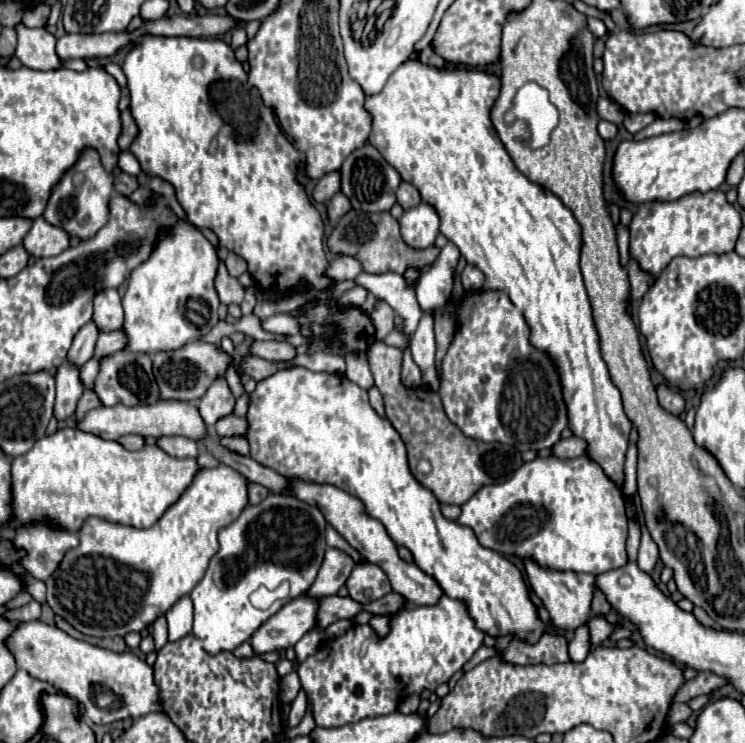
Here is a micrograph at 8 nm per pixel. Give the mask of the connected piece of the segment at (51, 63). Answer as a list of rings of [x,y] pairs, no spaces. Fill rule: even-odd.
[[[17,25],[17,51],[15,57],[29,69],[35,71],[55,71],[63,69],[63,61],[55,53],[57,37],[49,31],[41,29],[27,29],[23,25]]]

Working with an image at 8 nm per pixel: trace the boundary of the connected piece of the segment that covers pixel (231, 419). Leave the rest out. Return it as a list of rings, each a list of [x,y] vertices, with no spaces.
[[[237,415],[221,417],[213,427],[215,427],[215,433],[219,437],[223,437],[223,435],[245,435],[245,419],[237,417]]]

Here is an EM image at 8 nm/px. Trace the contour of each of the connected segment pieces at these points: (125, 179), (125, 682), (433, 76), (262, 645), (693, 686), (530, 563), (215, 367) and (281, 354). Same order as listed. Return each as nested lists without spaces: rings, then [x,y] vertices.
[[[117,173],[115,175],[115,193],[119,195],[131,195],[137,189],[137,179],[127,173]]]
[[[43,621],[21,623],[9,639],[9,649],[17,659],[17,667],[29,675],[47,681],[73,697],[85,717],[93,723],[113,723],[119,719],[137,719],[153,711],[163,711],[159,685],[153,679],[153,667],[135,653],[113,653],[69,637],[55,625]]]
[[[409,59],[405,61],[387,81],[387,85],[383,87],[381,93],[377,95],[369,95],[365,99],[365,109],[373,115],[373,125],[371,125],[371,135],[369,135],[369,143],[373,147],[377,147],[377,151],[381,151],[381,155],[385,157],[385,161],[395,167],[401,175],[403,181],[409,181],[413,183],[419,193],[421,193],[421,199],[429,205],[435,207],[435,211],[439,213],[441,217],[441,233],[453,241],[461,255],[467,259],[467,263],[473,263],[477,265],[483,273],[485,273],[485,285],[483,289],[499,289],[499,291],[505,291],[509,295],[509,299],[519,307],[525,309],[525,319],[531,327],[531,339],[533,339],[533,345],[541,351],[549,351],[549,355],[553,355],[553,359],[557,359],[557,367],[561,367],[561,385],[563,385],[563,391],[565,391],[565,403],[569,407],[569,427],[573,429],[573,433],[577,437],[583,437],[587,443],[589,443],[589,457],[597,463],[601,463],[603,471],[621,487],[623,483],[623,461],[625,461],[625,451],[627,451],[627,437],[629,437],[629,431],[631,431],[631,421],[629,417],[625,415],[623,411],[623,405],[621,405],[621,395],[617,391],[617,387],[613,385],[611,377],[609,377],[609,371],[607,371],[607,365],[605,361],[601,359],[601,353],[599,353],[599,335],[597,335],[597,329],[593,325],[593,317],[591,317],[591,305],[589,305],[589,297],[587,297],[587,291],[585,291],[585,285],[583,285],[583,277],[581,277],[581,269],[579,269],[579,249],[581,249],[581,227],[579,223],[575,221],[573,213],[561,203],[559,197],[555,197],[549,189],[533,183],[531,179],[527,179],[521,171],[517,171],[517,167],[513,165],[509,153],[505,151],[491,119],[489,119],[489,107],[493,105],[493,99],[497,99],[499,95],[499,79],[491,73],[485,73],[485,71],[479,71],[479,69],[473,69],[473,67],[443,67],[443,69],[437,69],[437,67],[431,67],[431,65],[423,65],[419,59]]]
[[[301,595],[289,601],[269,623],[263,623],[251,637],[255,653],[281,651],[295,645],[305,633],[317,627],[319,599]]]
[[[699,673],[699,677],[695,677],[693,681],[687,681],[685,687],[677,693],[677,699],[679,703],[687,703],[691,699],[695,699],[697,695],[703,695],[703,693],[711,693],[723,685],[729,685],[729,679],[721,677],[721,675],[715,675],[715,673]]]
[[[523,559],[523,567],[529,579],[531,589],[543,601],[545,609],[551,615],[551,621],[561,629],[577,629],[587,623],[591,617],[591,597],[595,589],[595,575],[575,573],[575,571],[557,571],[549,567],[541,567],[535,559]]]
[[[191,341],[173,351],[157,351],[153,355],[153,375],[159,385],[161,399],[177,399],[177,401],[195,401],[205,395],[211,381],[219,375],[225,375],[231,359],[221,351],[219,345]]]
[[[253,341],[251,355],[267,361],[289,361],[295,357],[295,347],[283,341]]]

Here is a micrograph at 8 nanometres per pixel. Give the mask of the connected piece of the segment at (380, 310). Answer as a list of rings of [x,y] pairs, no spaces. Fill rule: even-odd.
[[[379,301],[377,309],[371,315],[373,323],[377,323],[377,339],[385,339],[385,335],[393,331],[393,317],[395,317],[393,309],[385,301]]]

